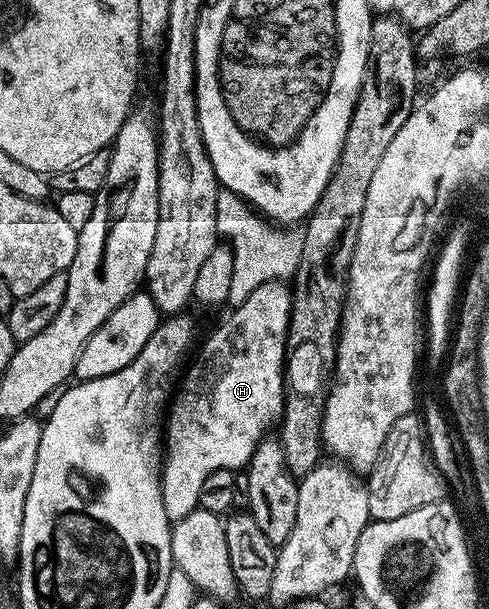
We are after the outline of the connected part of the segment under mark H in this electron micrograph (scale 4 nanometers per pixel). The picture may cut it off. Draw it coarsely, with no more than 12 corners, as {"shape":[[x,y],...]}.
{"shape":[[259,286],[165,416],[173,522],[283,415],[291,288]]}

